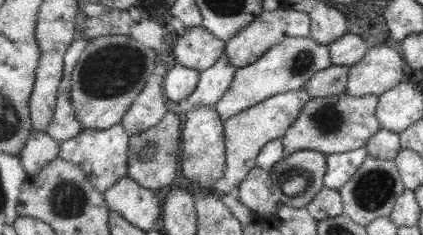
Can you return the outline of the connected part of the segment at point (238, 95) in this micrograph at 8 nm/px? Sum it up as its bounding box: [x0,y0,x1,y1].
[216,36,333,121]

